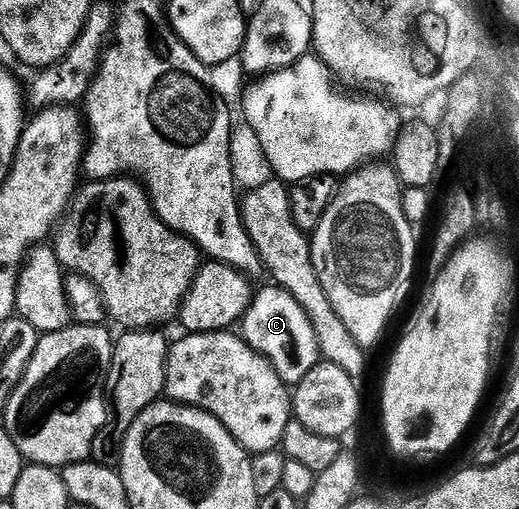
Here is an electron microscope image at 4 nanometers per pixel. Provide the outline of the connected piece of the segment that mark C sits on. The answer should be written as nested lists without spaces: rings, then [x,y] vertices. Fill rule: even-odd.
[[[269,285],[253,294],[253,299],[238,323],[238,333],[261,356],[268,359],[283,383],[295,385],[321,362],[318,337],[310,318],[294,296],[282,287]]]

